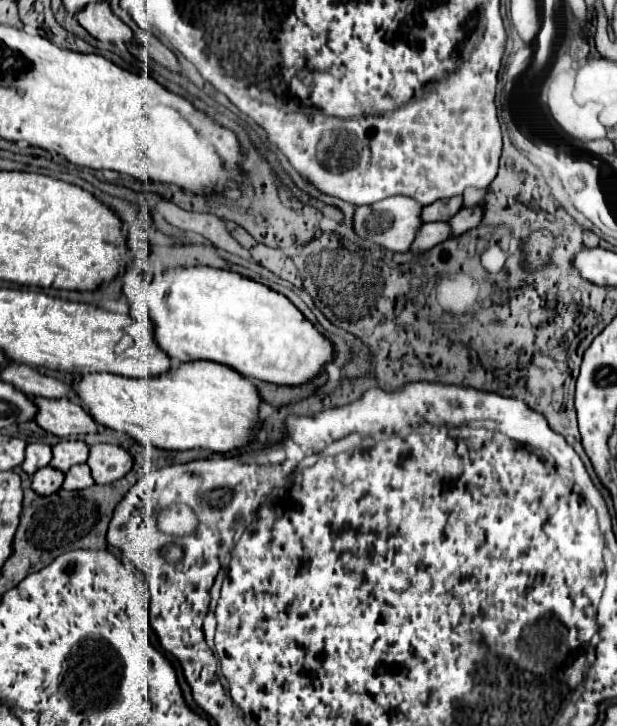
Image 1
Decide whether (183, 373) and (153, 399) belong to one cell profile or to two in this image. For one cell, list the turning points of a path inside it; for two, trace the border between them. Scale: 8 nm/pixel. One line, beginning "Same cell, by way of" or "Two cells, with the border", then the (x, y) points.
Same cell, by way of (155, 401)

